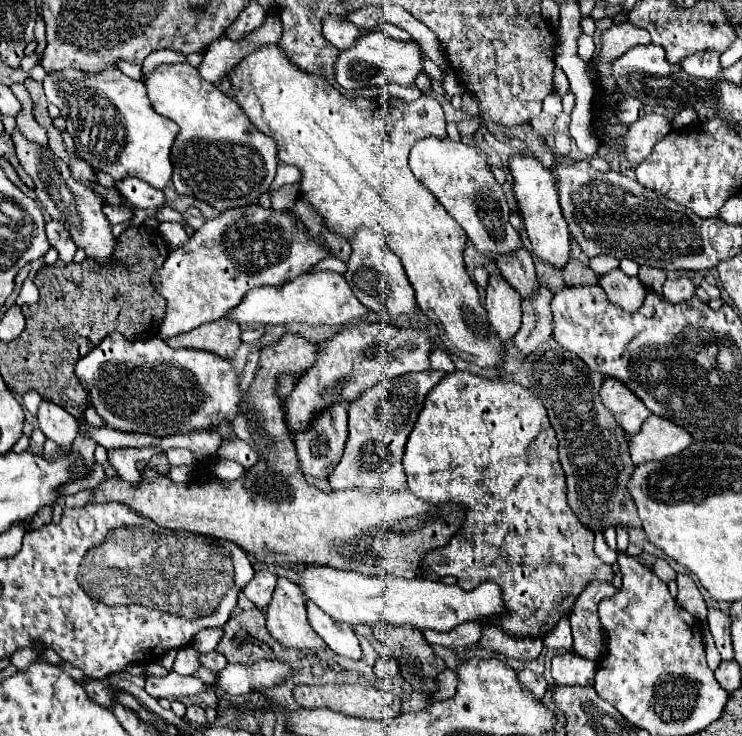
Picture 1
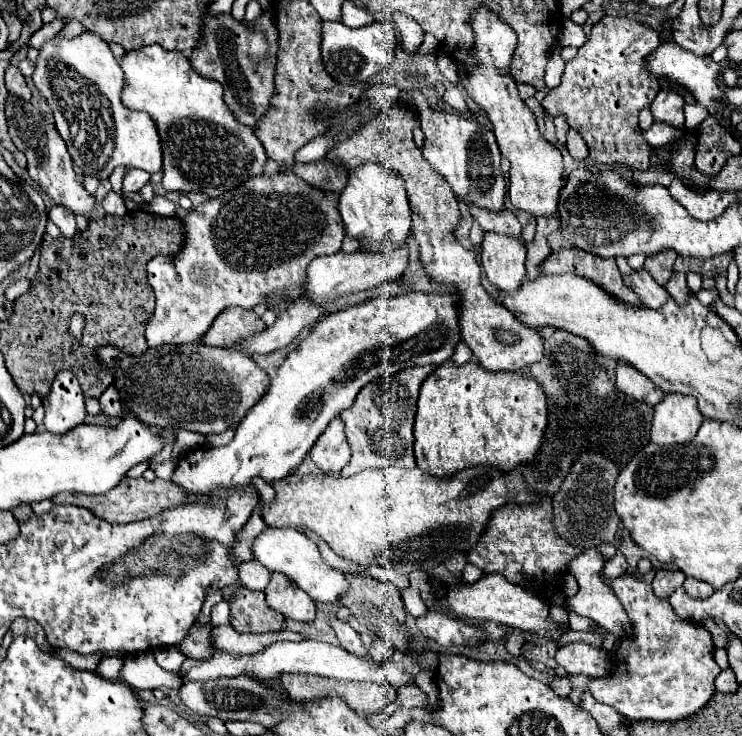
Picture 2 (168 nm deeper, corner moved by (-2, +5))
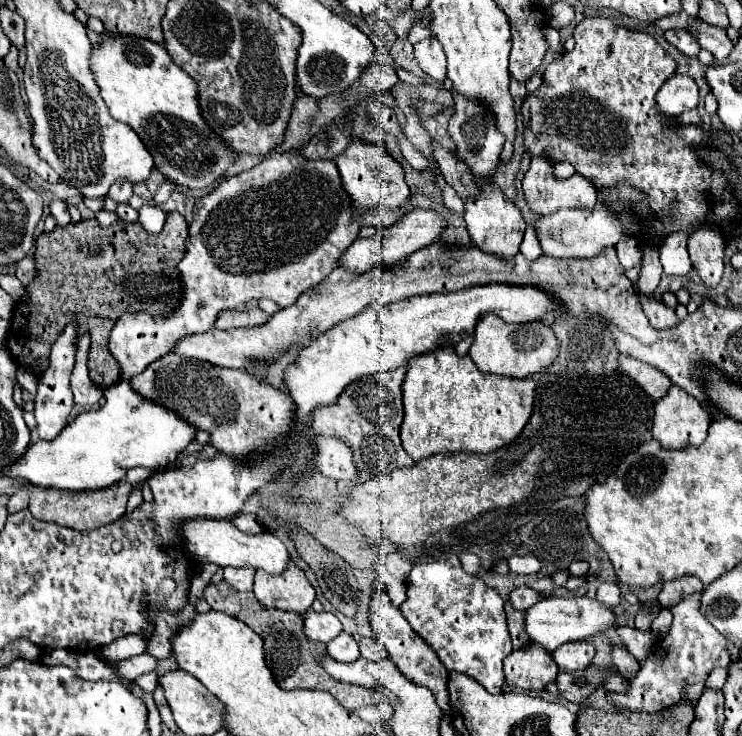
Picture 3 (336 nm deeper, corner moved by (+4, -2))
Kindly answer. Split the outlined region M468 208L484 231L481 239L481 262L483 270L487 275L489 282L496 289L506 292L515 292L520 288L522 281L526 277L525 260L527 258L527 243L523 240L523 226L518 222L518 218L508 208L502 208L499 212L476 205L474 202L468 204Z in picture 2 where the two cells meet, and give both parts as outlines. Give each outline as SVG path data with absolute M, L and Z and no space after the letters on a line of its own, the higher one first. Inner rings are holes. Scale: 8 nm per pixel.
M474 202L468 204L468 208L483 231L495 231L501 233L509 233L516 237L522 236L523 226L518 222L518 218L508 208L502 208L499 212L494 212L491 209L476 205Z
M484 231L481 262L489 282L496 289L515 292L526 277L527 243L523 237Z

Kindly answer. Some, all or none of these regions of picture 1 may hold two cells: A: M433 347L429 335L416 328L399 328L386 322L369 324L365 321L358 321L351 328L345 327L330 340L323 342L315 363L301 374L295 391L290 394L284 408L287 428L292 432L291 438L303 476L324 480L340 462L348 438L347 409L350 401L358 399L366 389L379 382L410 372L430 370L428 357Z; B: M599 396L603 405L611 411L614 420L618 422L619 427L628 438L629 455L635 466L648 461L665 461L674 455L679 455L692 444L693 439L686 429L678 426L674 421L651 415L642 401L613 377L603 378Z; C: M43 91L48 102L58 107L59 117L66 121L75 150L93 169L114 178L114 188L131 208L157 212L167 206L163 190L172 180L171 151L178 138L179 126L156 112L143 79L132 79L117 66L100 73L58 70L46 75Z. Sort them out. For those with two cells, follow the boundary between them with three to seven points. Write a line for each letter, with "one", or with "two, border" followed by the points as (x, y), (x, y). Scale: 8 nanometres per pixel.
A: two, border (347, 403), (337, 400), (321, 408), (307, 425), (302, 429), (292, 432)
B: two, border (650, 414), (641, 423), (638, 431), (628, 439)
C: two, border (115, 180), (125, 176), (135, 176), (162, 190)

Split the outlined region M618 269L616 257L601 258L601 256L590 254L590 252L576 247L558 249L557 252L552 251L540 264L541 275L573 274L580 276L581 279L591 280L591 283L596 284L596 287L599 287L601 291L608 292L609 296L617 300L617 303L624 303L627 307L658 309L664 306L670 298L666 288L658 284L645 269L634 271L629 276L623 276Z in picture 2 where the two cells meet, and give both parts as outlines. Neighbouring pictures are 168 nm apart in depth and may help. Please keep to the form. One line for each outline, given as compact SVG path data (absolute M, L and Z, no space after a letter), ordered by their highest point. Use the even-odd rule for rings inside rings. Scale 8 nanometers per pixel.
M576 247L558 249L557 252L552 251L540 264L541 275L577 275L581 279L591 280L591 283L596 284L596 287L599 287L601 291L608 292L609 296L617 300L617 303L624 303L627 307L643 307L637 292L628 288L618 269L616 257L601 258L601 256L590 254L590 252L585 252Z
M645 269L634 271L629 276L623 276L624 282L628 288L637 292L637 296L642 301L643 307L649 309L658 309L666 304L670 294L665 287L658 284L654 277Z

